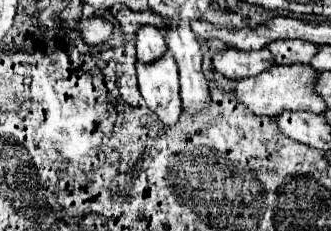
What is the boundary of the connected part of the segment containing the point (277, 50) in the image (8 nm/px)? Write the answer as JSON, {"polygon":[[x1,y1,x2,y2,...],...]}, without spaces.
{"polygon":[[279,40,267,44,267,50,273,54,275,64,309,64,315,54,315,44,307,40]]}

